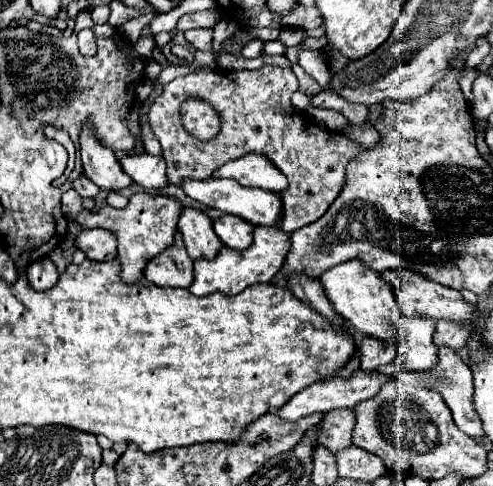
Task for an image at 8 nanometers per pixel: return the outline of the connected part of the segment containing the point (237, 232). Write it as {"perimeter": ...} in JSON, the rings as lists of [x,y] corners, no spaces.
{"perimeter":[[[220,215],[218,219],[214,219],[214,231],[226,247],[244,251],[252,243],[254,225],[236,215]]]}

